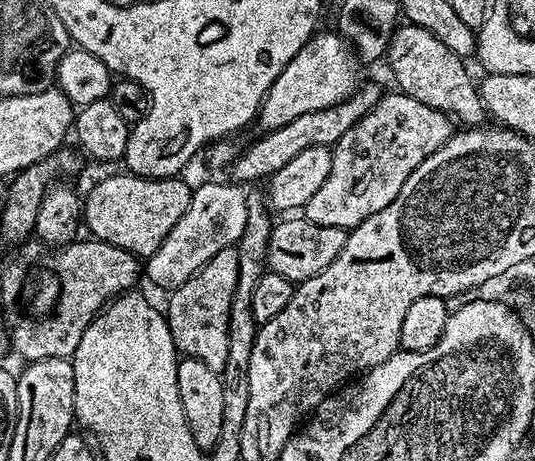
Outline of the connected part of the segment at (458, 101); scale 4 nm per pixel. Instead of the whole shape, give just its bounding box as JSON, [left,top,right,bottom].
[384,25,487,125]

